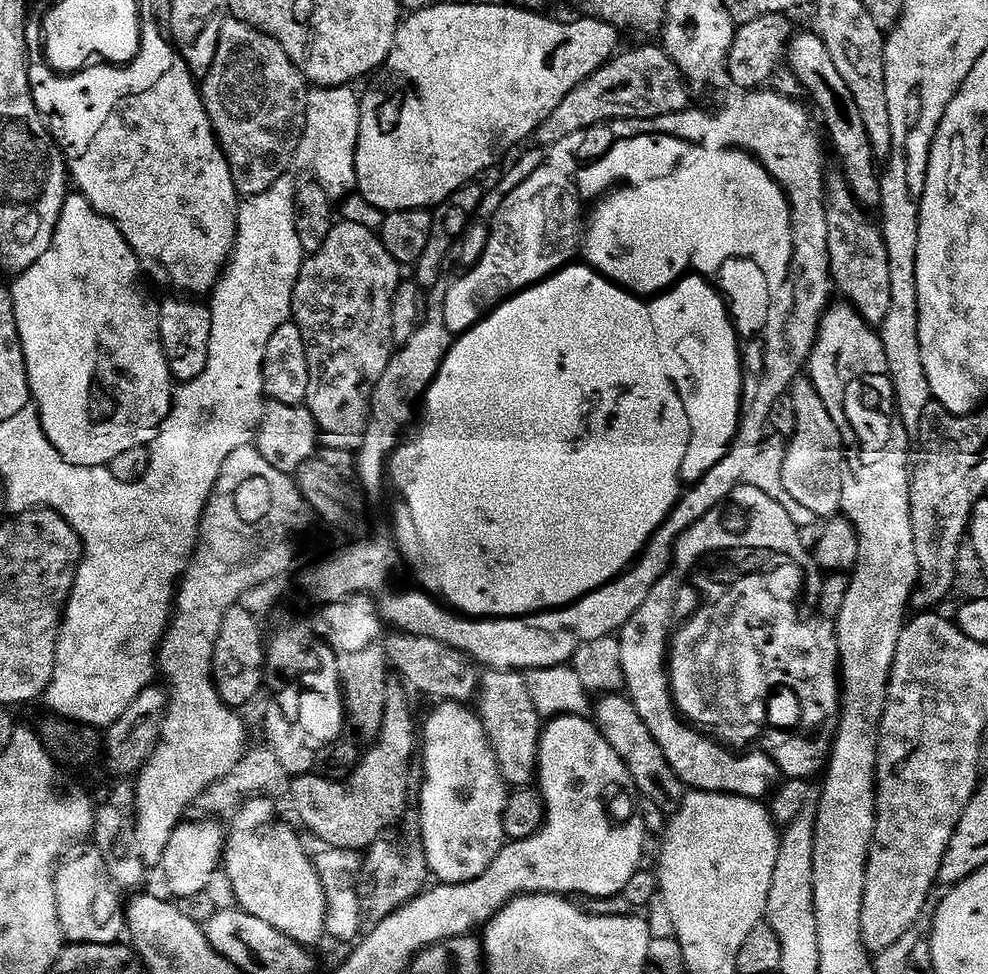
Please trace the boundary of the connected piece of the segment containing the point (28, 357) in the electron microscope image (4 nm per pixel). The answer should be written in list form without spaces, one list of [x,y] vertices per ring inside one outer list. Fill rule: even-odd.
[[[69,194],[64,200],[62,214],[56,223],[56,229],[52,232],[52,241],[46,254],[42,254],[42,258],[38,258],[38,262],[31,264],[25,272],[19,273],[13,279],[16,281],[10,284],[12,309],[16,315],[16,332],[20,336],[20,345],[24,351],[24,365],[28,371],[28,391],[36,411],[40,413],[40,425],[44,428],[46,438],[55,446],[58,454],[62,454],[62,458],[66,458],[66,462],[71,464],[91,468],[107,465],[114,458],[114,454],[129,447],[139,437],[136,436],[139,432],[150,431],[151,433],[159,429],[165,416],[168,415],[169,408],[172,407],[174,381],[160,341],[160,309],[157,301],[154,302],[148,297],[140,276],[142,277],[140,260],[134,254],[130,242],[126,242],[122,230],[118,230],[116,223],[95,212],[86,197]]]

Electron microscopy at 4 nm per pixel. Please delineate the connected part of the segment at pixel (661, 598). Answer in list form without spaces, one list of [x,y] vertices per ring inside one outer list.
[[[659,580],[649,594],[648,601],[632,615],[630,622],[626,622],[618,633],[622,646],[622,666],[627,695],[638,710],[646,730],[650,730],[654,742],[658,742],[672,771],[689,789],[763,801],[765,799],[763,796],[777,787],[778,769],[774,761],[769,758],[761,758],[762,760],[742,758],[734,762],[723,747],[704,744],[704,740],[696,740],[696,736],[684,732],[685,721],[681,719],[673,705],[670,676],[666,671],[670,650],[664,644],[664,636],[670,634],[668,611],[674,610],[673,590],[673,580]]]

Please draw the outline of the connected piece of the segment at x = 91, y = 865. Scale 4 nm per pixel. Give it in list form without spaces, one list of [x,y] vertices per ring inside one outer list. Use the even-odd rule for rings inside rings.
[[[92,854],[92,856],[76,856],[73,860],[67,860],[65,859],[57,867],[56,879],[52,881],[56,891],[56,913],[60,923],[61,937],[72,946],[77,944],[115,945],[119,941],[116,939],[125,931],[126,916],[122,911],[122,904],[120,908],[119,898],[121,897],[108,876],[103,858],[98,854]]]

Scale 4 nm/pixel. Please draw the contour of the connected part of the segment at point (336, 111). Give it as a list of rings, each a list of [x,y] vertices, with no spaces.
[[[316,86],[308,93],[306,102],[306,126],[304,137],[296,151],[295,163],[301,164],[308,172],[320,172],[318,183],[324,187],[329,198],[348,196],[357,191],[356,147],[360,129],[359,95],[352,93],[348,86],[323,88]]]

